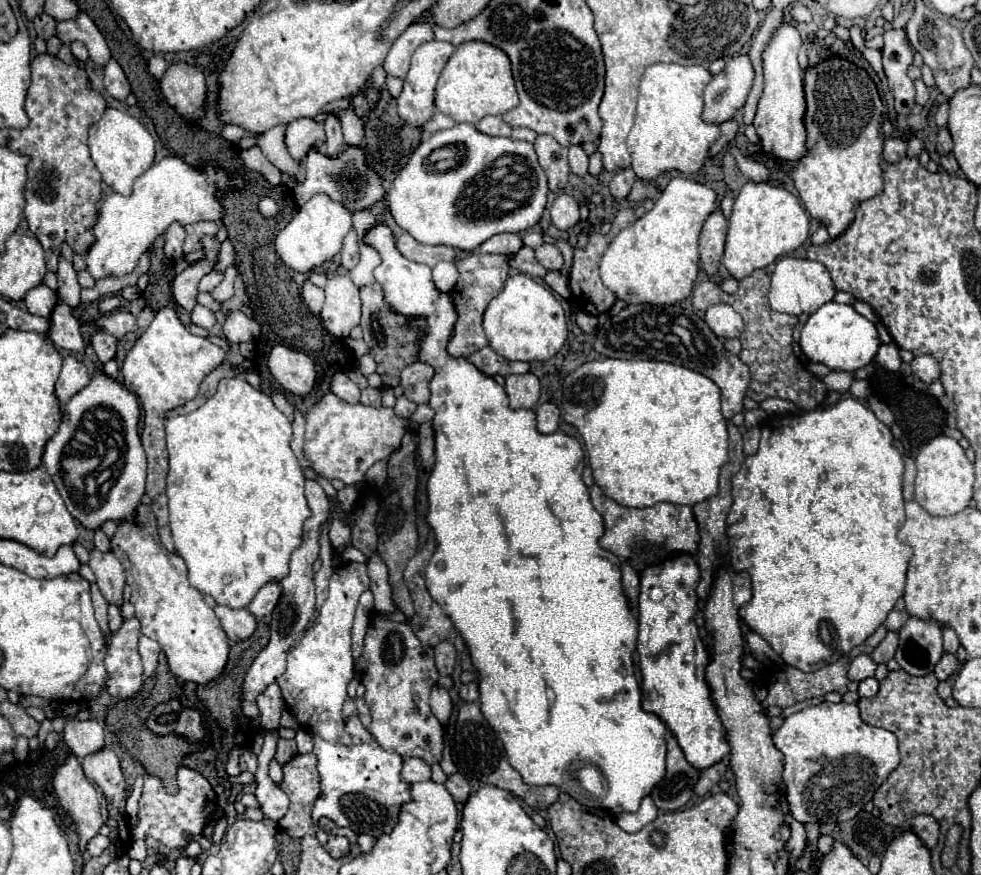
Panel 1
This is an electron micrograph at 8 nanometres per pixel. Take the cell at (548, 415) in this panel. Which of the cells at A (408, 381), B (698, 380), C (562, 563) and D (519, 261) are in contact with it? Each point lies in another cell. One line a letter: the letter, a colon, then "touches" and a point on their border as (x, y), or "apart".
A: apart
B: touches (561, 410)
C: touches (538, 427)
D: apart

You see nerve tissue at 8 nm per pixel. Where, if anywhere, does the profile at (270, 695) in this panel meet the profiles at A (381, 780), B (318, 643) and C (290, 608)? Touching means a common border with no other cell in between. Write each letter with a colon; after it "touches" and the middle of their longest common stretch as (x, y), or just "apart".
A: apart
B: touches (281, 694)
C: touches (257, 704)

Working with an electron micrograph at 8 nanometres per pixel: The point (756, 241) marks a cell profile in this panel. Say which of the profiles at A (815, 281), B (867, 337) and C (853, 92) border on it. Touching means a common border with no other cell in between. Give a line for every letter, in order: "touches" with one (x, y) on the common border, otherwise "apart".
A: touches (778, 258)
B: apart
C: touches (805, 207)

